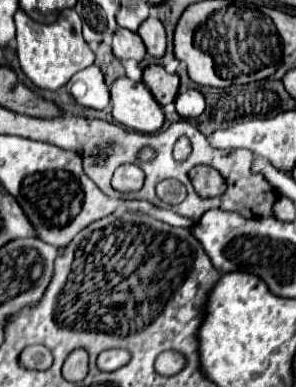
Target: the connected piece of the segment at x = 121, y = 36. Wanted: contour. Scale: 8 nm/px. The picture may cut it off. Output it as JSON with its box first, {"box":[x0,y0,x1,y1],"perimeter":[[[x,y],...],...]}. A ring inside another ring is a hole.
{"box":[113,28,147,62],"perimeter":[[[119,28],[115,34],[113,34],[113,54],[119,58],[119,60],[137,60],[141,62],[147,54],[145,50],[145,44],[143,40],[139,38],[139,34],[135,32],[129,32],[125,28]]]}

